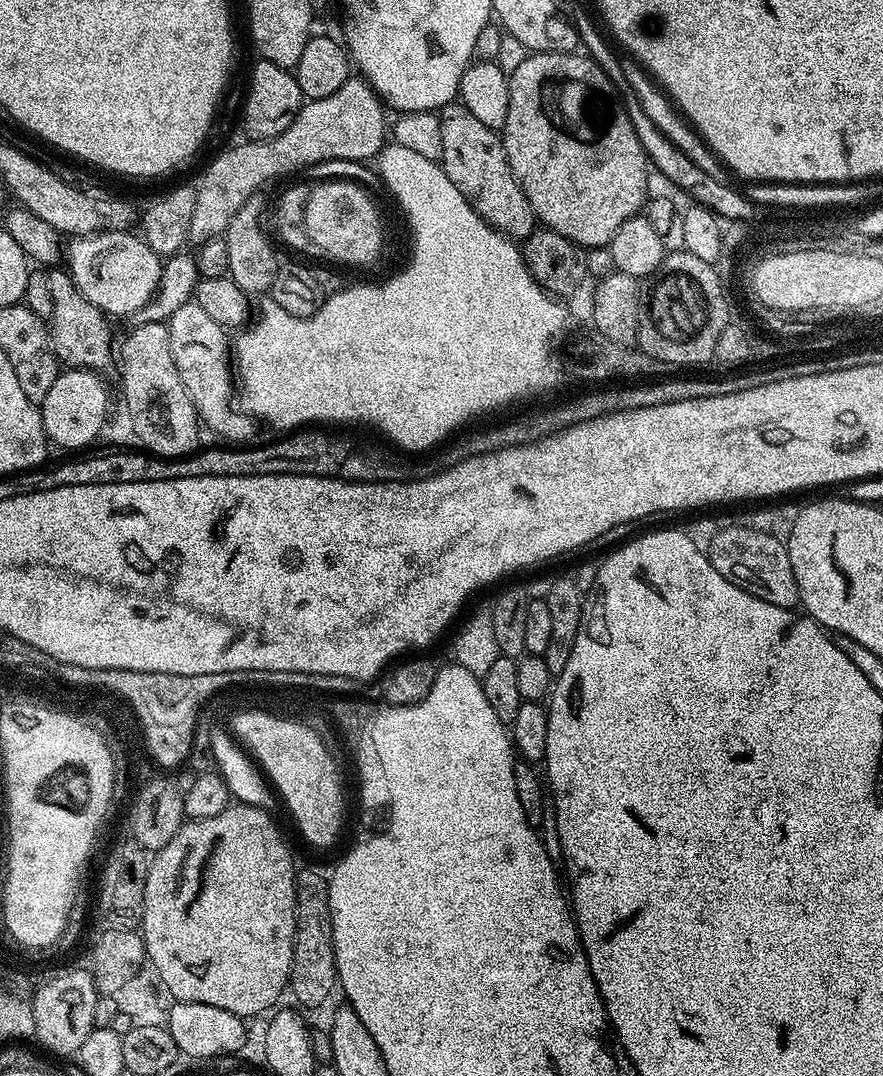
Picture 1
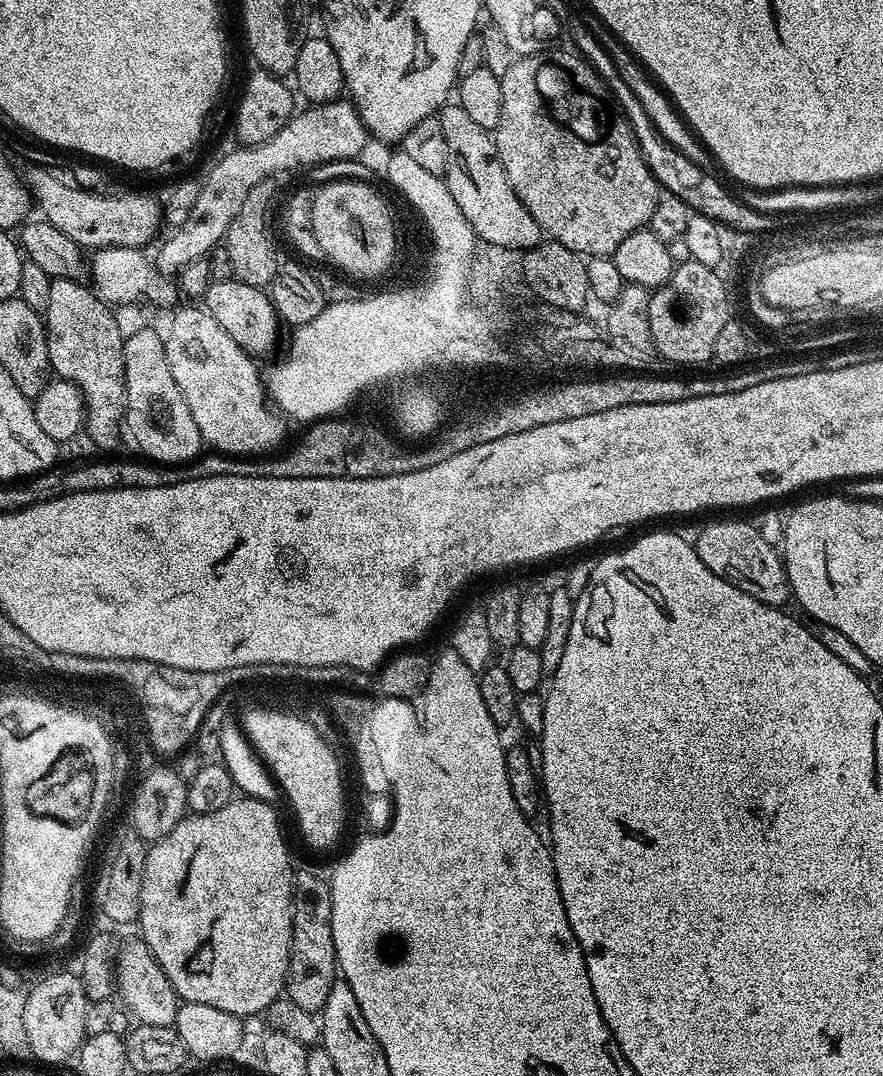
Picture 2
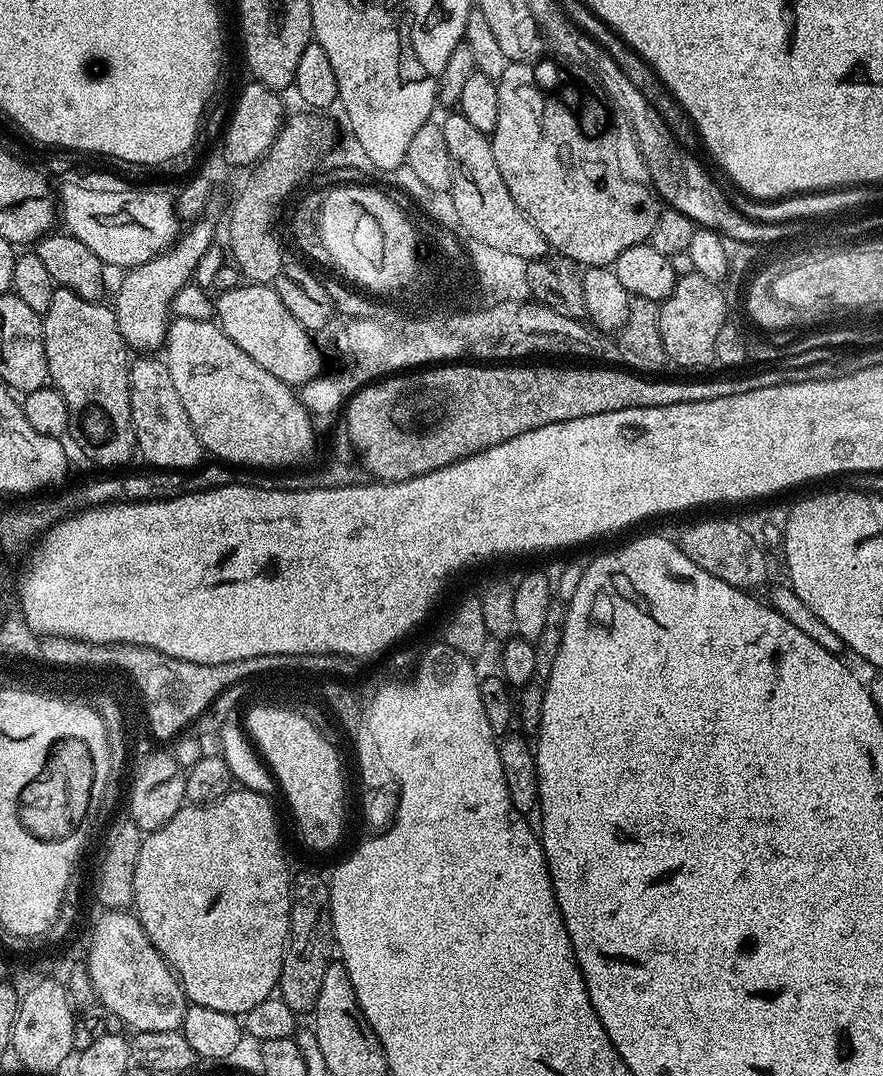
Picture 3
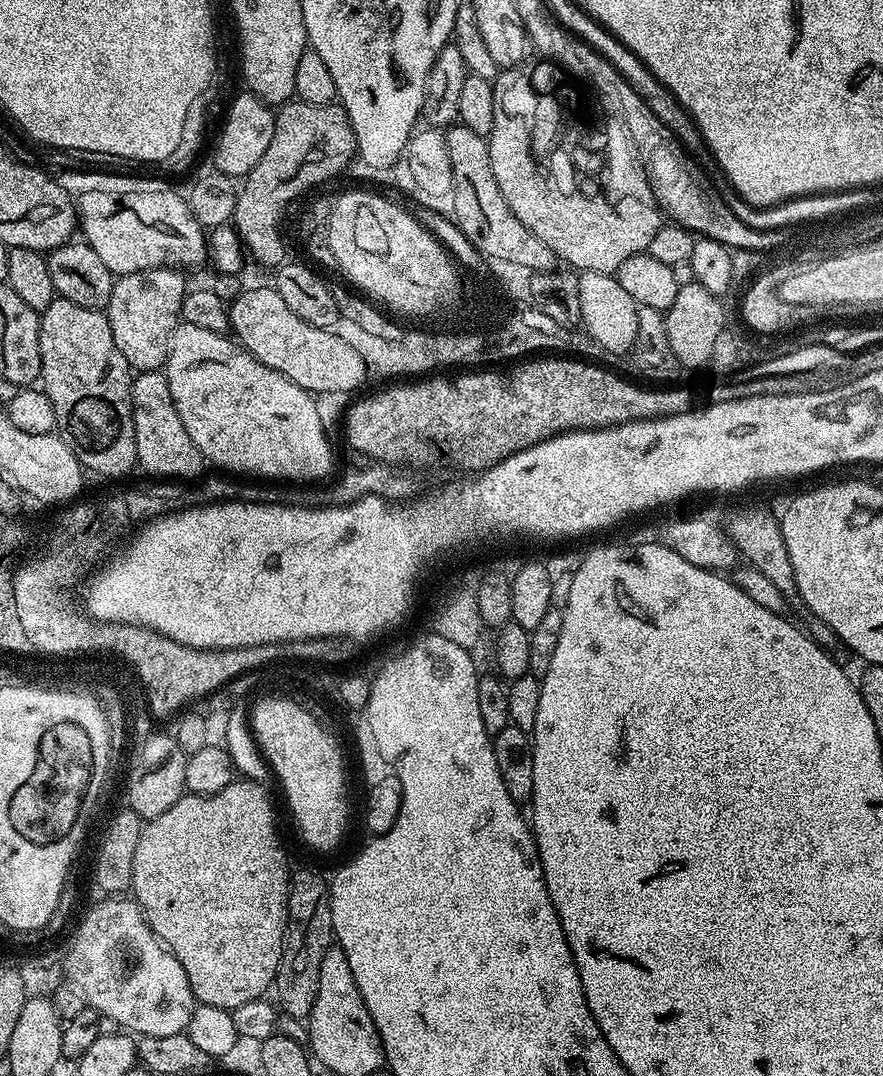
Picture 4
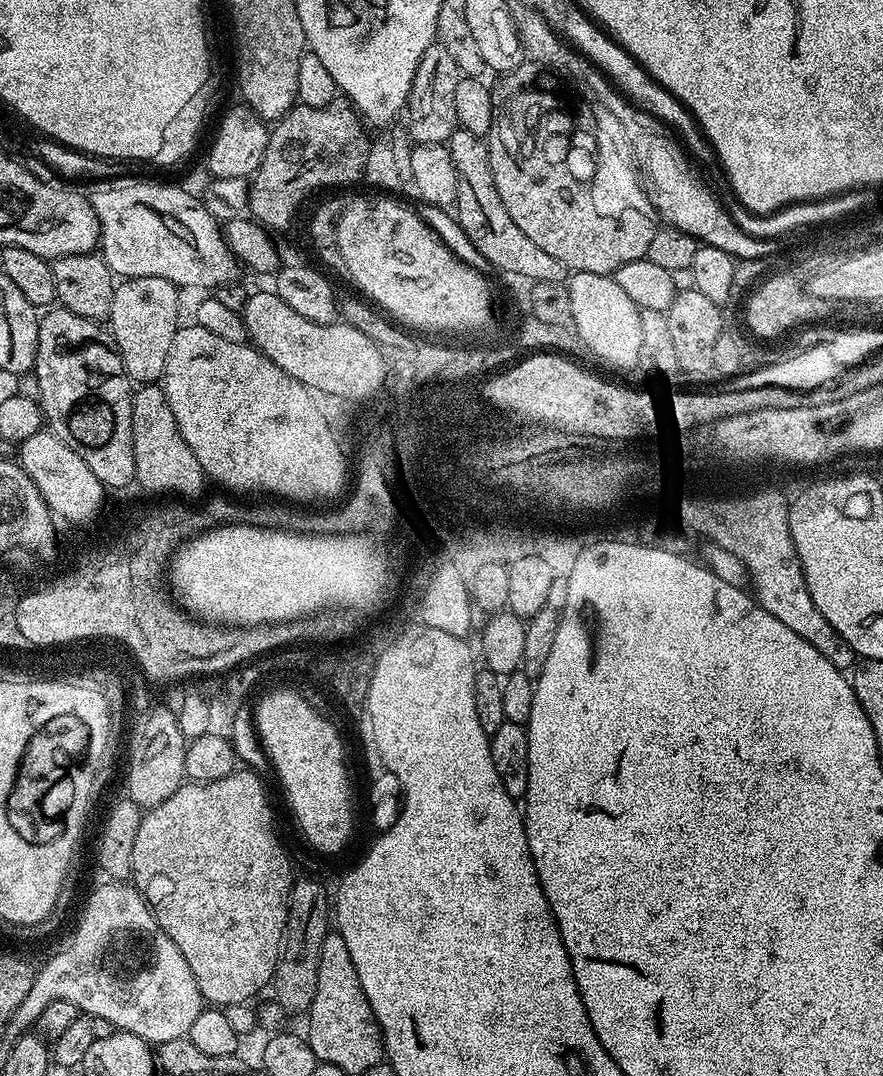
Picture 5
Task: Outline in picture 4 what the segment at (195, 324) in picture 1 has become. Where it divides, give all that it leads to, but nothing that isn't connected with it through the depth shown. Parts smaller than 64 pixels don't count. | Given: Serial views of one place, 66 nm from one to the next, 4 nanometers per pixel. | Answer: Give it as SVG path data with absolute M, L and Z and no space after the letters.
M177 324L174 334L170 338L168 347L168 362L166 365L166 375L168 377L170 397L177 408L178 416L182 420L182 425L186 428L194 446L204 455L205 461L209 465L217 464L217 469L228 474L241 472L241 477L256 478L252 476L265 476L268 480L324 480L332 472L332 448L328 445L328 436L324 433L324 420L320 417L320 412L316 409L313 393L307 392L302 386L298 386L290 378L282 375L278 370L271 369L270 366L263 365L245 349L241 347L235 339L229 338L225 333L215 333L211 330L204 330L199 326Z

